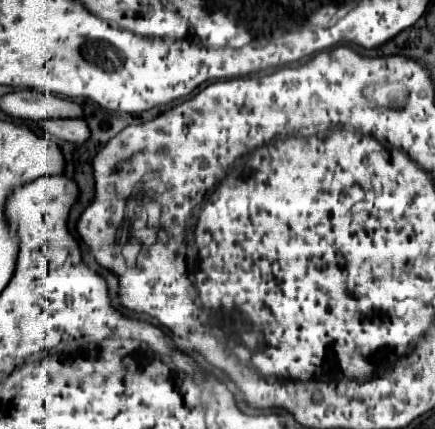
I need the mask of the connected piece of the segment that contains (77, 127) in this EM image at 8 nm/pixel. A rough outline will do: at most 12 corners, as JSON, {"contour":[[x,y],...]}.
{"contour":[[83,119],[41,121],[57,139],[85,143],[91,137]]}

